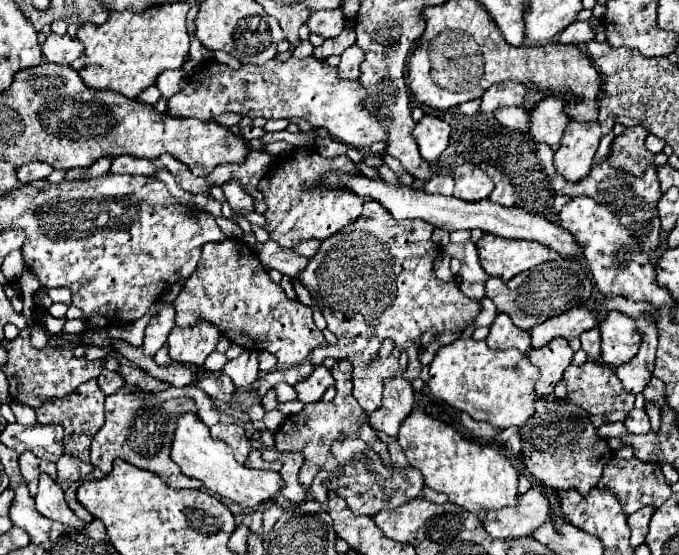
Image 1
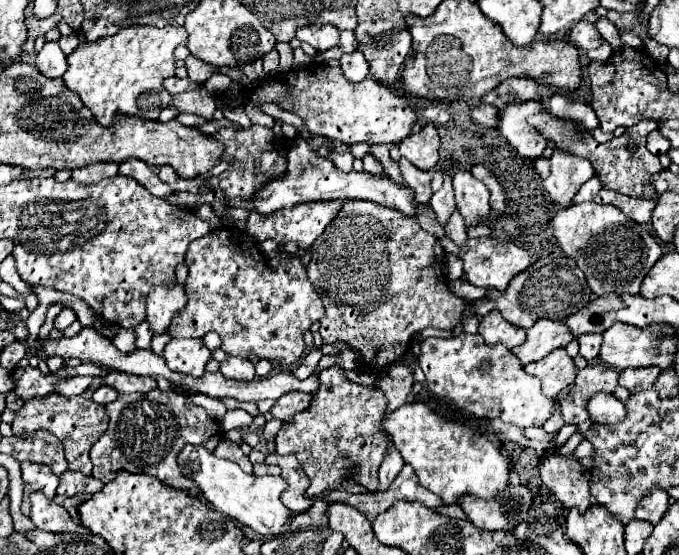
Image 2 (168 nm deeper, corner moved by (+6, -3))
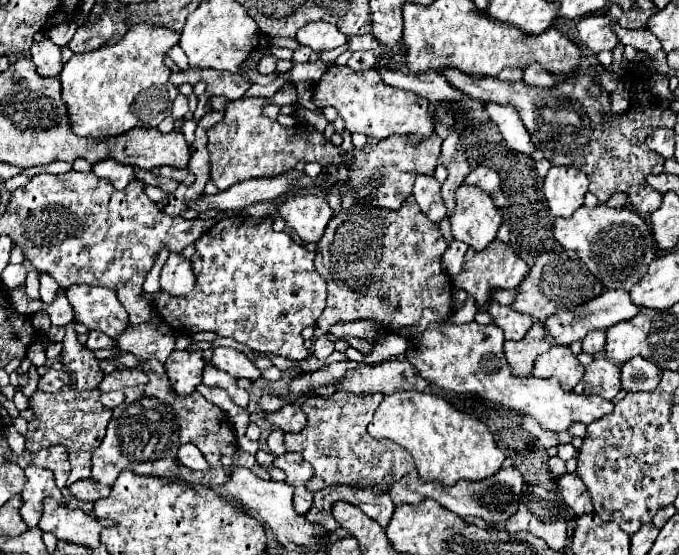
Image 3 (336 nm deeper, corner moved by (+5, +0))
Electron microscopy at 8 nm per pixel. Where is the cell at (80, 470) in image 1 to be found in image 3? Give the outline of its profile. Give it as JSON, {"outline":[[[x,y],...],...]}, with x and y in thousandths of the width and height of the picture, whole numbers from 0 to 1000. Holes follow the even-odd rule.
{"outline":[[[116,865],[113,872],[102,876],[102,883],[108,886],[110,897],[116,897],[122,905],[143,905],[143,901],[161,894],[161,876],[149,876],[140,865]]]}

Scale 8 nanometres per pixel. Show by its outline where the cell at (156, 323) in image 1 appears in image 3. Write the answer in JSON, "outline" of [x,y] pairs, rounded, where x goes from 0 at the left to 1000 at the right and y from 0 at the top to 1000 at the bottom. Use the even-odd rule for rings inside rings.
{"outline":[[[249,458],[249,468],[237,486],[237,523],[255,533],[270,533],[278,530],[284,515],[287,494],[281,468],[275,468],[270,458]]]}

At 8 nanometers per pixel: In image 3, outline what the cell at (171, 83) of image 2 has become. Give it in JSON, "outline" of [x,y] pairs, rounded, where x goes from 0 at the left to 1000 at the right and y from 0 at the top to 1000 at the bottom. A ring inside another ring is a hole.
{"outline":[[[381,101],[364,105],[361,115],[355,115],[352,130],[346,130],[346,133],[343,130],[320,130],[320,126],[308,126],[308,123],[302,123],[302,126],[299,123],[278,123],[270,130],[252,130],[252,148],[258,155],[264,155],[272,148],[290,151],[293,144],[302,144],[311,173],[325,169],[334,180],[352,180],[373,151],[396,151],[408,141],[405,130],[396,137],[381,133],[378,115],[381,115]]]}

